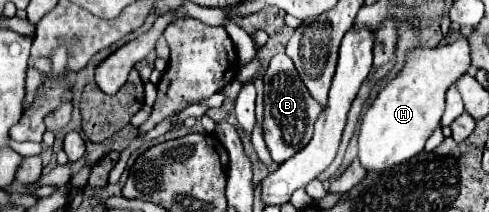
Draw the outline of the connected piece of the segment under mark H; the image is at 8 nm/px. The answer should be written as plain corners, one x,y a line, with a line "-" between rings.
463,37
439,47
413,47
403,69
377,93
361,121
359,159
365,169
383,171
421,153
425,141
439,127
447,89
471,67
471,47

